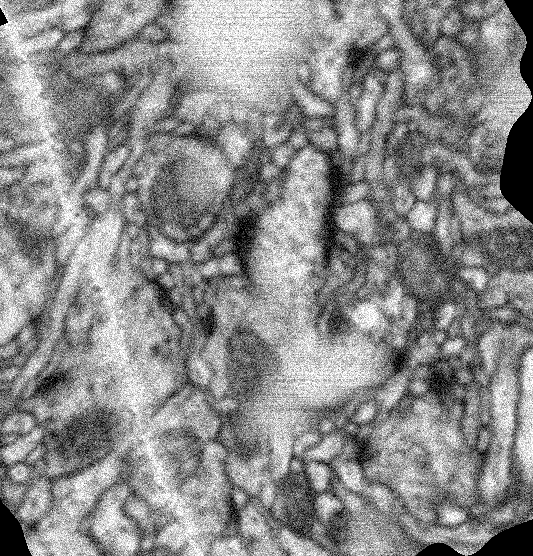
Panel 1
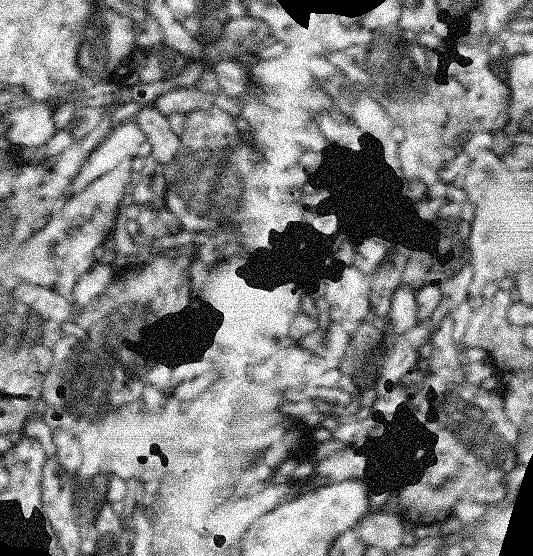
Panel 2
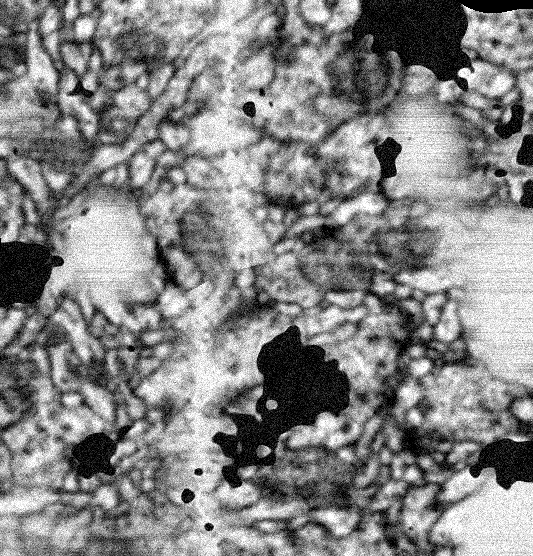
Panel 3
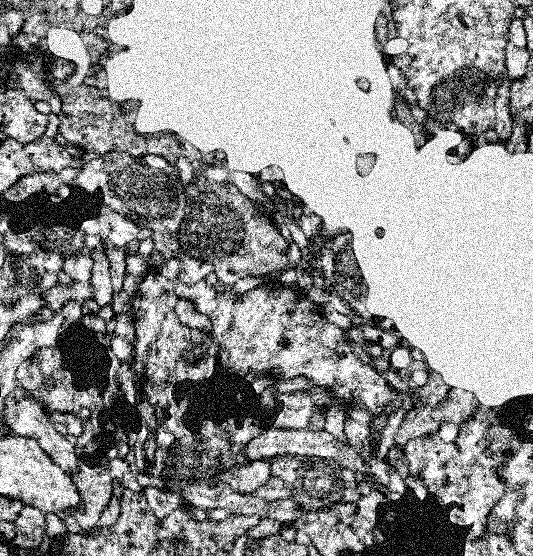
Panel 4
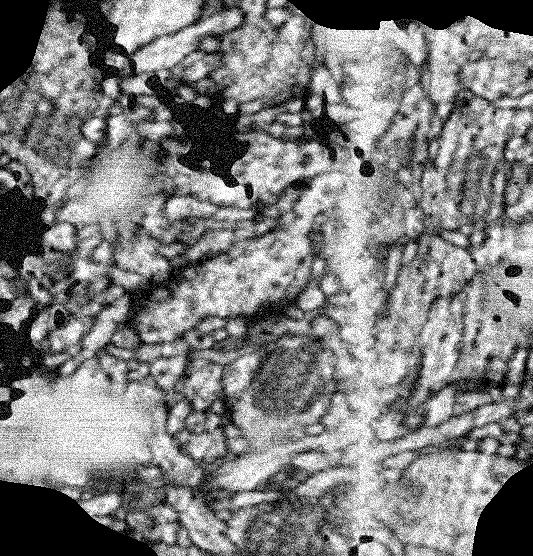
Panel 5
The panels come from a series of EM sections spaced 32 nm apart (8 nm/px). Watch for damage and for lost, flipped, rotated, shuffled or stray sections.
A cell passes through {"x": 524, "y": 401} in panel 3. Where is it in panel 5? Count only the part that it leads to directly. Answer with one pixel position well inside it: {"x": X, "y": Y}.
{"x": 276, "y": 17}

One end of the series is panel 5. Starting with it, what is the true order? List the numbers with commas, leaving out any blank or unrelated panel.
5, 1, 3, 4, 2

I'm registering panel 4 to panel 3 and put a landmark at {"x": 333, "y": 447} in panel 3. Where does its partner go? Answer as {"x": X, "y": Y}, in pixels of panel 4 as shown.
{"x": 176, "y": 435}

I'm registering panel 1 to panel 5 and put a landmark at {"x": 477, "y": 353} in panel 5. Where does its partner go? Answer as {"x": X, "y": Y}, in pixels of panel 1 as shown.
{"x": 81, "y": 386}

